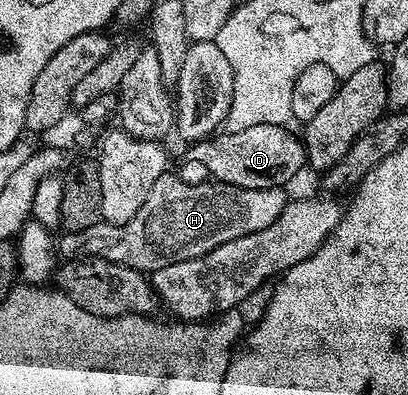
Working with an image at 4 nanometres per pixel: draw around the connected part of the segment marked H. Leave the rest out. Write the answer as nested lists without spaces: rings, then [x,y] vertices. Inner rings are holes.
[[[167,172],[152,184],[148,200],[140,204],[140,212],[122,226],[99,221],[87,230],[66,232],[56,242],[63,259],[75,255],[103,258],[134,270],[153,272],[180,260],[192,260],[236,240],[268,228],[284,212],[288,195],[282,188],[236,188],[213,180],[185,182],[173,172]],[[63,254],[63,255],[62,255]]]

